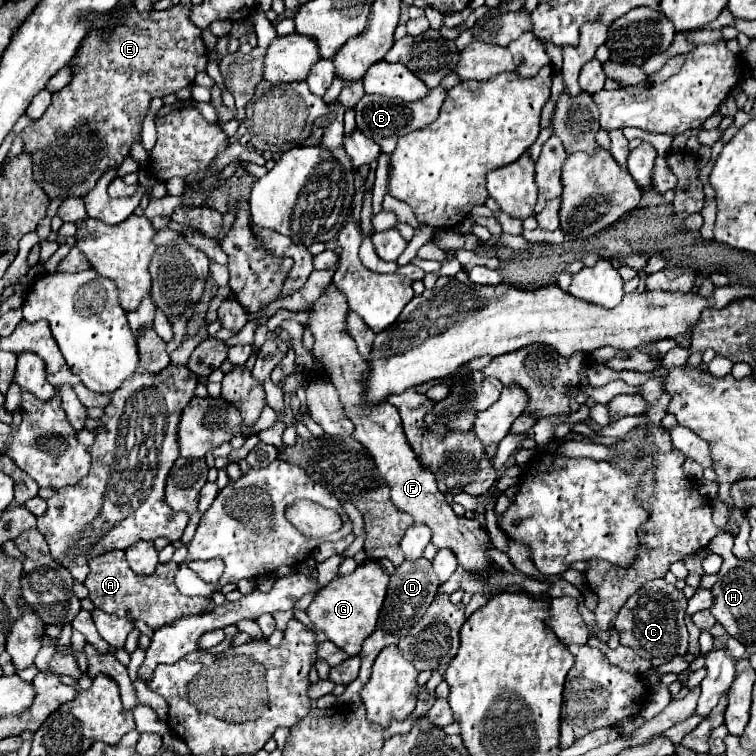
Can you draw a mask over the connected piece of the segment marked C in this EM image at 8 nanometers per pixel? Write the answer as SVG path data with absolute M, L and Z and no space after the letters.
M651 580L645 582L643 588L625 602L621 612L613 620L613 626L619 630L623 646L633 648L639 656L651 660L653 666L661 666L687 652L689 634L683 620L685 608L687 598L681 590L677 590L673 584L667 584L665 580Z

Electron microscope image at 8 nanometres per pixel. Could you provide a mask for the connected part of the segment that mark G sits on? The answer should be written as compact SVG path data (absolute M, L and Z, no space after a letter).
M377 562L361 564L353 574L337 576L327 584L327 588L319 590L315 600L307 608L307 616L313 622L313 628L321 630L337 648L341 648L347 656L357 656L361 652L363 640L375 630L387 586L389 574Z

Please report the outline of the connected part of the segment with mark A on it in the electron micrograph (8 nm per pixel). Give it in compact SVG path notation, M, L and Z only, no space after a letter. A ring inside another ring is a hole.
M123 550L105 552L89 560L91 572L85 580L85 586L89 588L89 598L93 600L93 604L101 608L103 612L113 612L117 616L131 616L133 620L143 620L147 626L157 630L165 624L173 624L179 616L201 614L211 604L211 598L205 598L205 596L187 598L177 592L173 584L177 566L179 564L175 562L165 562L165 564L159 564L151 576L141 576L129 568Z

